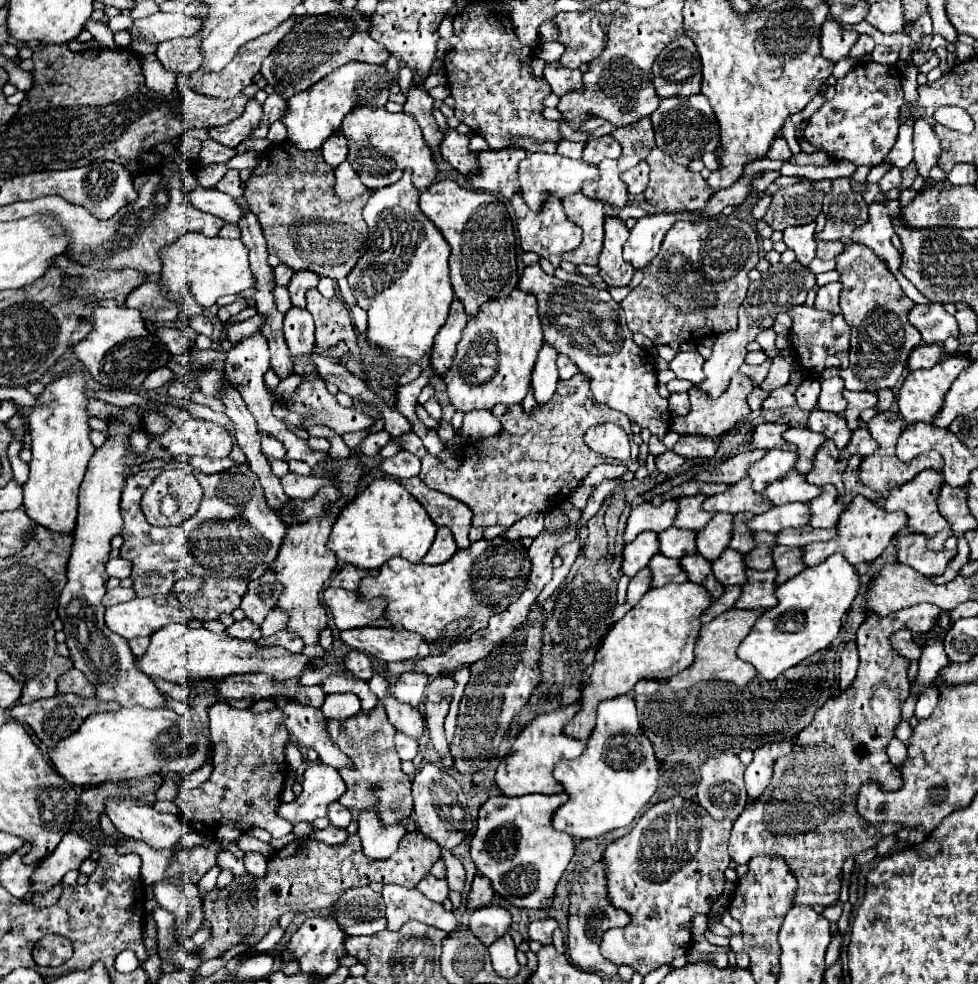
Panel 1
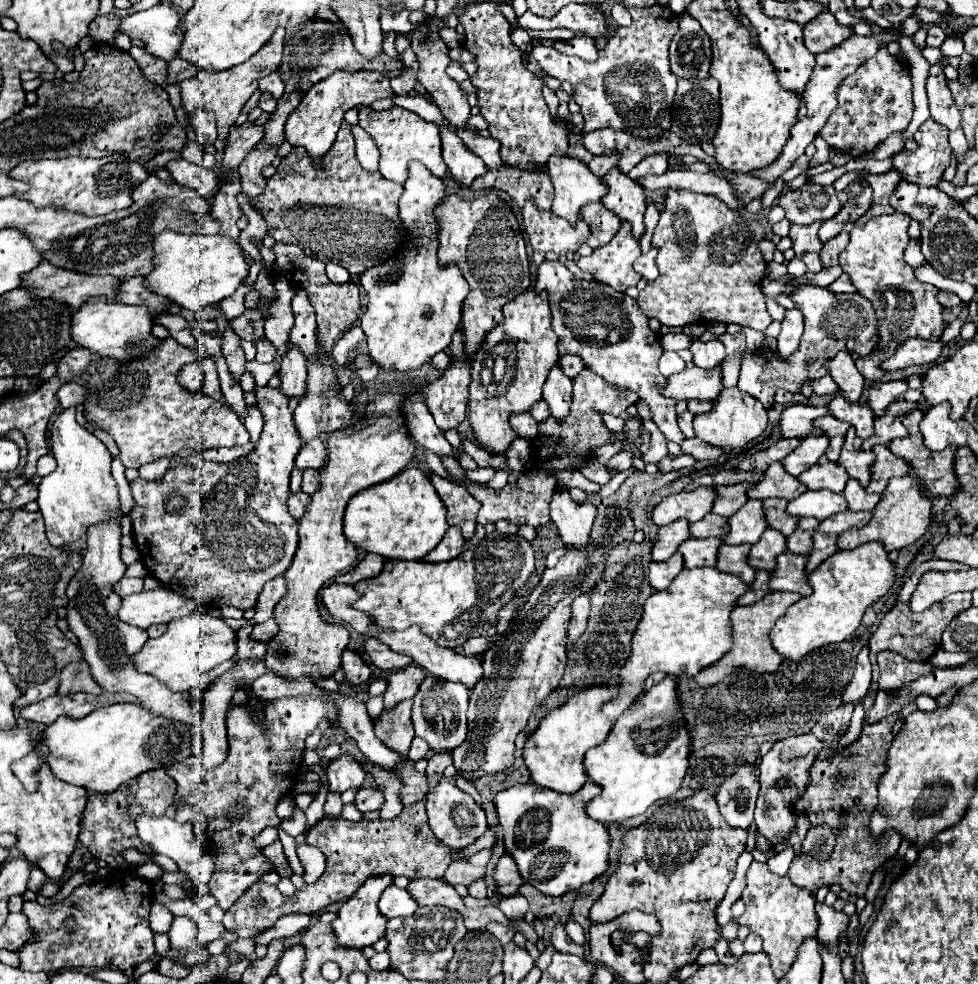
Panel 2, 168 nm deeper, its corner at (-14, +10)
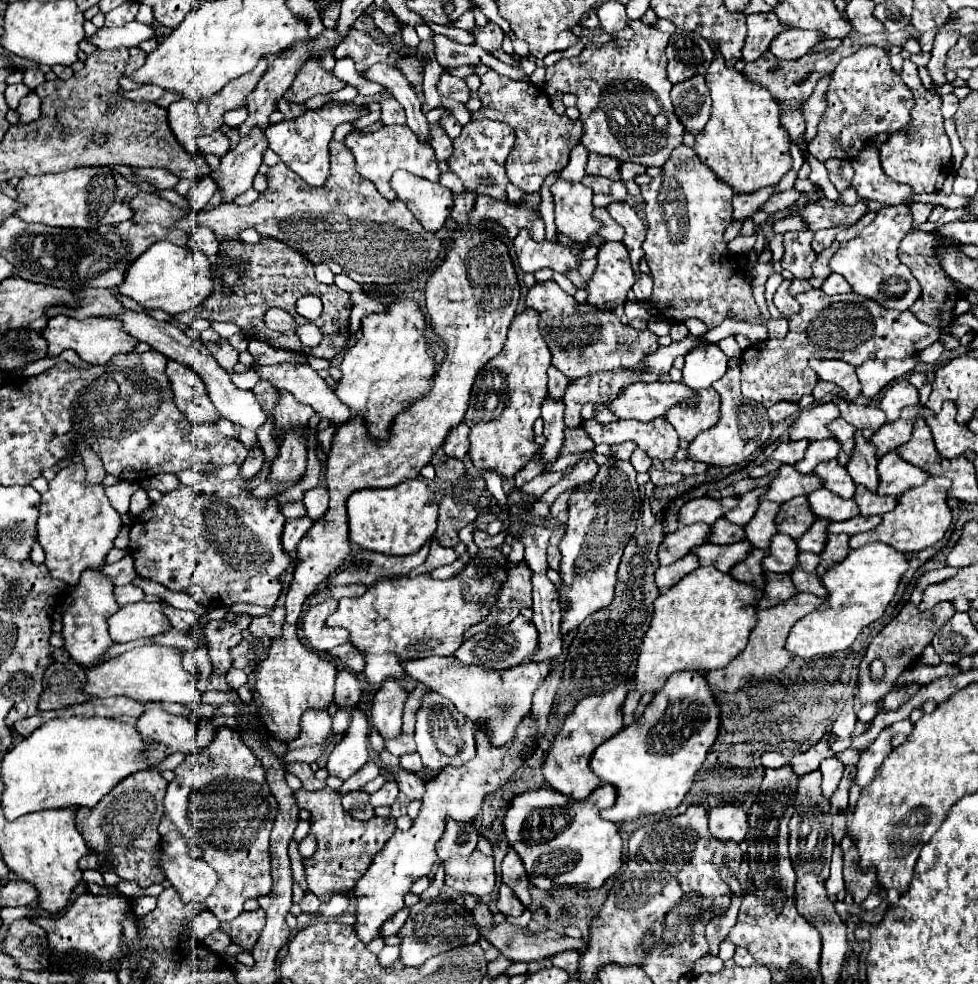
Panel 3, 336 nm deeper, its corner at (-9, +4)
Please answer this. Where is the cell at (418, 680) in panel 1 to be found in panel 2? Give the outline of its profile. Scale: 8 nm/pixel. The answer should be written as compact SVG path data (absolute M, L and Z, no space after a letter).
M406 666L402 670L390 672L386 676L386 692L384 692L384 708L392 710L398 702L402 702L404 698L414 698L414 694L418 692L420 682L424 680L424 670L416 668L416 666Z

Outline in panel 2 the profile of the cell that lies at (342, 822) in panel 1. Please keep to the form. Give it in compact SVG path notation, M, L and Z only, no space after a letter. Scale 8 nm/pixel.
M362 788L356 794L356 802L360 812L370 812L370 810L380 810L384 804L384 794L380 788Z

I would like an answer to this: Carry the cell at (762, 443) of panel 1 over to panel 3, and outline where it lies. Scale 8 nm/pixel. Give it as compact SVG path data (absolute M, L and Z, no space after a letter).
M833 402L819 404L809 410L801 410L799 418L789 426L791 440L825 440L831 438L827 424L839 418L839 410Z

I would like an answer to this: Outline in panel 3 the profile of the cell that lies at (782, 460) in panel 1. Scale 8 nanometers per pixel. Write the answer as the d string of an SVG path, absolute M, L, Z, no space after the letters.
M835 438L811 442L809 448L807 448L805 458L795 464L795 470L799 470L801 474L811 474L813 468L815 468L819 462L833 460L833 458L837 458L837 454L839 454L839 442L837 442Z

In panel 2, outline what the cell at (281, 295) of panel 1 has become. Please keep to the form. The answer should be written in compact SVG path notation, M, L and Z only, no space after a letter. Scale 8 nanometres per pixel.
M264 338L260 342L256 342L256 348L258 348L258 354L256 354L256 360L258 362L272 362L274 356L276 356L276 348Z

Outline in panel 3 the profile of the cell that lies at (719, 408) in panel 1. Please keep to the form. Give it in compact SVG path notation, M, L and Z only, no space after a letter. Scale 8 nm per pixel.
M728 370L725 378L721 378L713 384L715 390L721 394L721 418L711 430L701 432L689 444L687 458L707 462L709 466L731 466L731 464L741 464L759 446L765 444L765 440L771 434L771 420L763 406L759 406L754 401L743 400L740 379L741 370Z

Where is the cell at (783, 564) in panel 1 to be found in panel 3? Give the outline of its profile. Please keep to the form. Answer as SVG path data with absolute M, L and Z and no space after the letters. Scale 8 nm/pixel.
M831 534L827 538L827 546L825 546L825 550L821 554L821 562L819 562L819 576L823 576L833 562L839 562L849 554L847 542L849 542L847 534Z

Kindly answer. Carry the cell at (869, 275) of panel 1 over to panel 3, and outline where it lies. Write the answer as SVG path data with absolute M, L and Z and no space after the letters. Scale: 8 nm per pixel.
M887 206L877 212L877 218L863 228L863 232L849 240L841 242L839 250L833 254L829 266L833 272L845 276L845 280L851 284L853 292L865 294L865 298L871 298L873 302L879 302L879 306L887 310L909 310L909 306L919 298L919 282L911 274L911 270L899 262L897 248L899 242L905 238L905 234L911 230L911 210L907 206Z

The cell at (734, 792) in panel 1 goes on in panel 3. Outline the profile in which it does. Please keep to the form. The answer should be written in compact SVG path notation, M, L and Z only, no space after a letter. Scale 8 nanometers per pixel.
M717 806L709 812L709 830L719 840L741 842L749 832L749 816L741 806Z

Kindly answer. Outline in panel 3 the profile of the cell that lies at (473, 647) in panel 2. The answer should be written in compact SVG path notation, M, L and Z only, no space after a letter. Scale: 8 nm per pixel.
M517 616L513 622L509 622L505 626L489 628L485 632L475 634L469 640L465 640L461 644L461 648L455 652L455 658L459 658L459 662L463 662L463 664L477 664L477 666L491 668L491 670L507 670L507 668L521 664L523 660L529 660L529 656L537 648L537 638L539 638L539 634L537 634L535 624L523 616Z

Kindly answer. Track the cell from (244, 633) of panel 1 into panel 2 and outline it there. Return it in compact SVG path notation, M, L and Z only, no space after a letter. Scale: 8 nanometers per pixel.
M248 624L248 626L244 626L242 630L236 632L236 636L238 636L238 658L256 658L256 660L262 660L262 656L266 652L266 644L264 642L254 642L250 638L252 626L254 624Z

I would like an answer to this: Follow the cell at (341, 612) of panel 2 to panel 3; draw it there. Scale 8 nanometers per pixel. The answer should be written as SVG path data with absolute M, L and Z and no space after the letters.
M327 598L327 600L311 606L303 618L303 632L309 638L311 646L317 650L331 650L331 648L347 642L347 630L343 630L341 626L329 628L325 624L327 616L333 614L335 608L337 608L337 600Z

